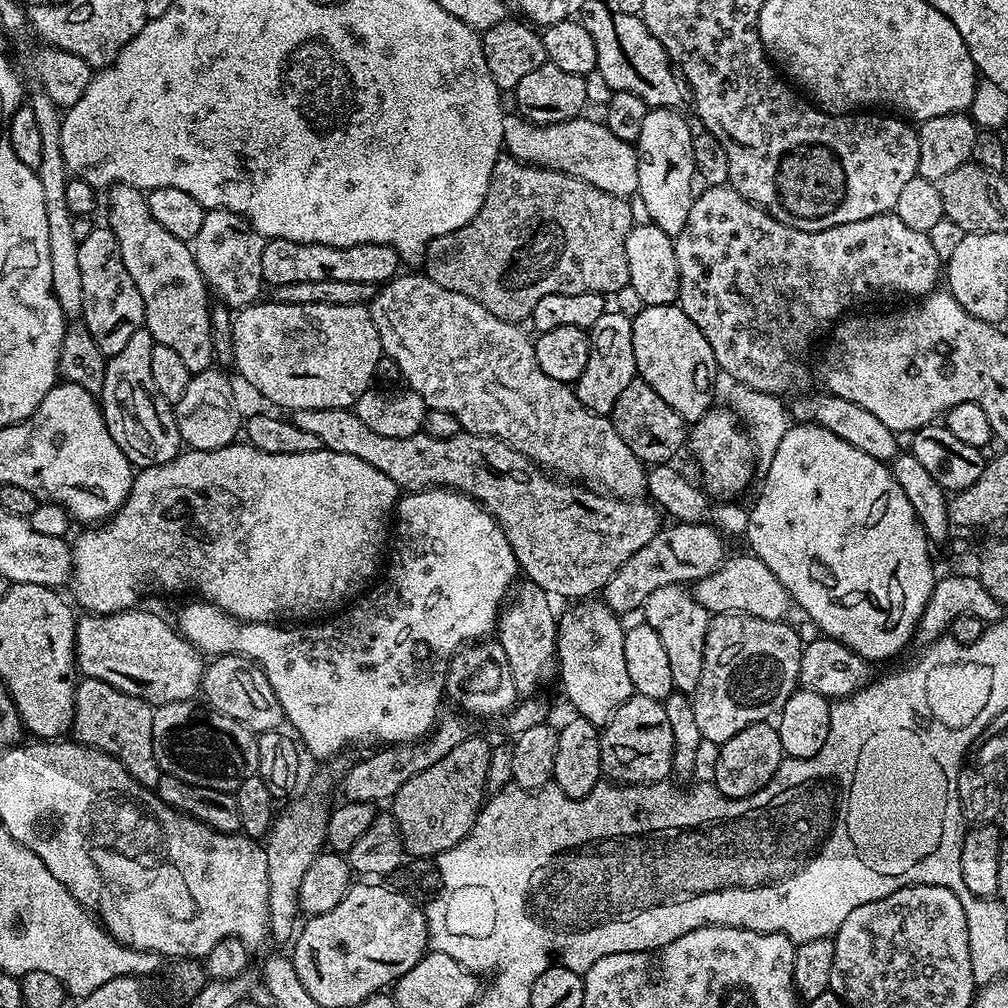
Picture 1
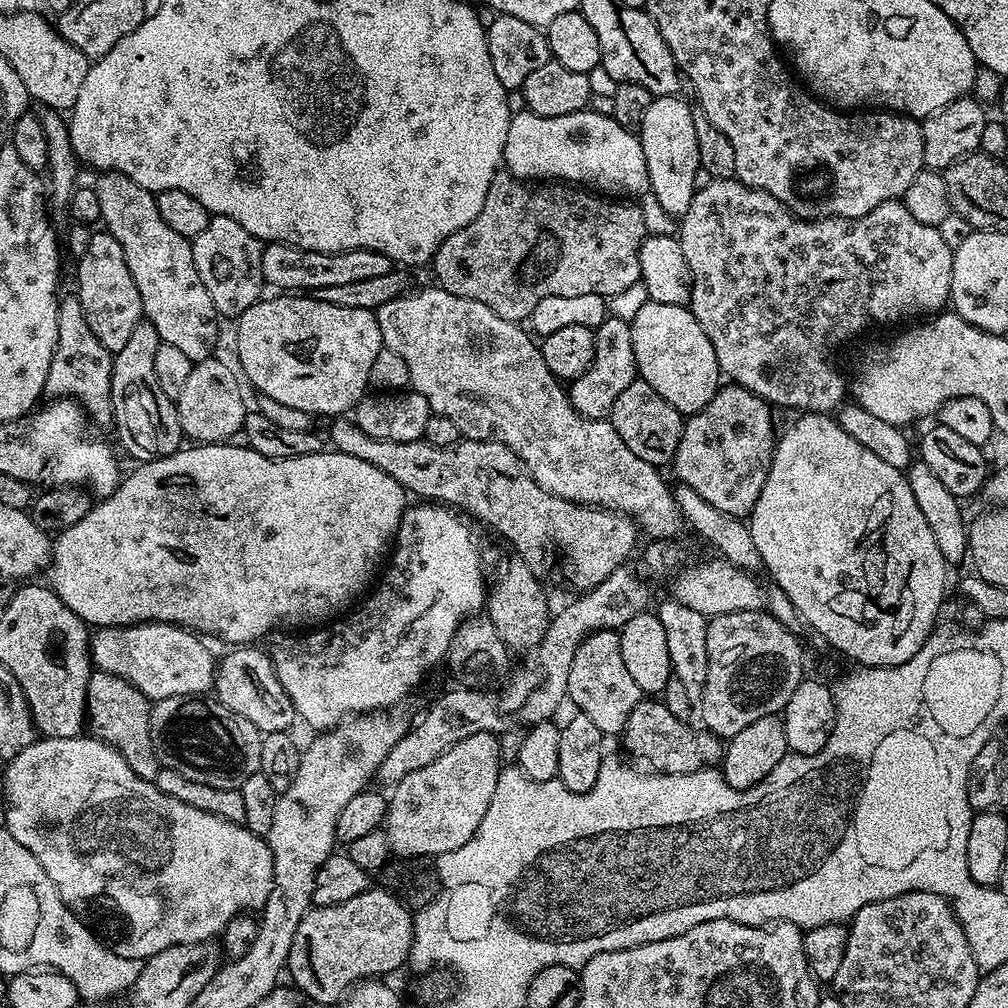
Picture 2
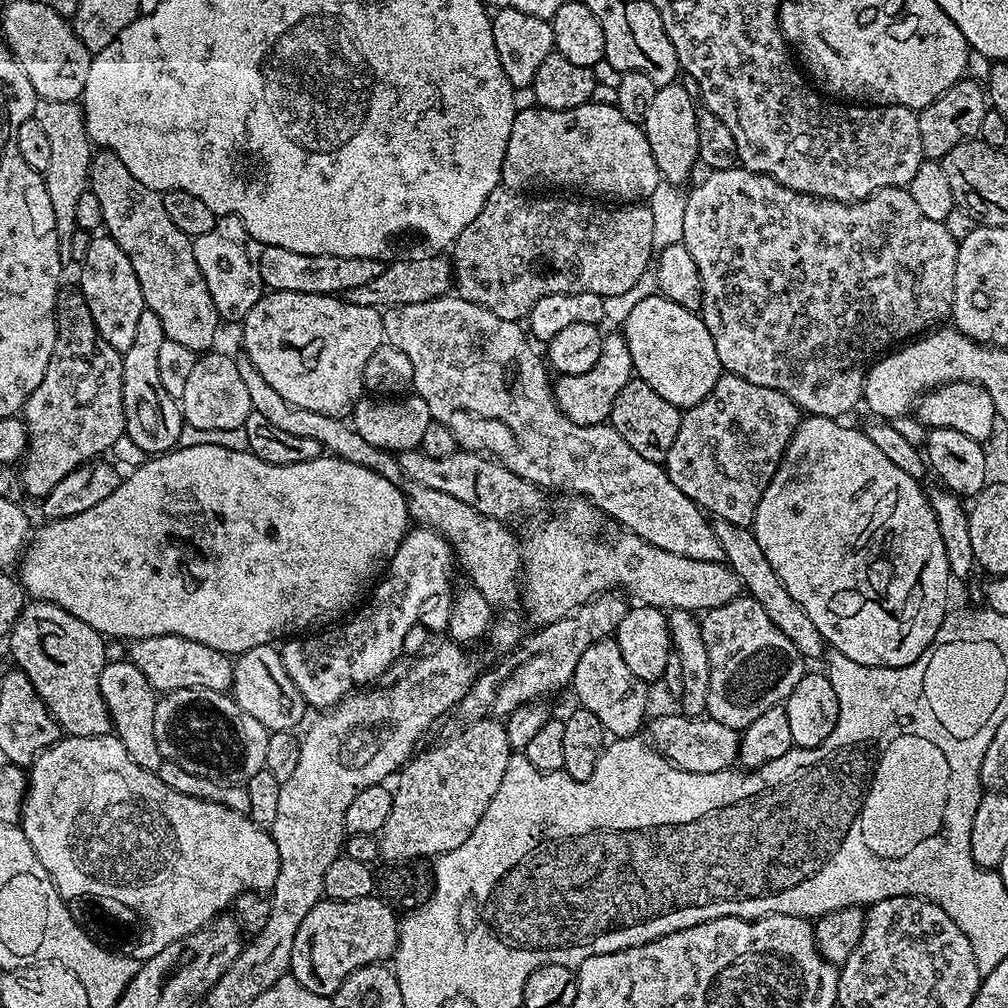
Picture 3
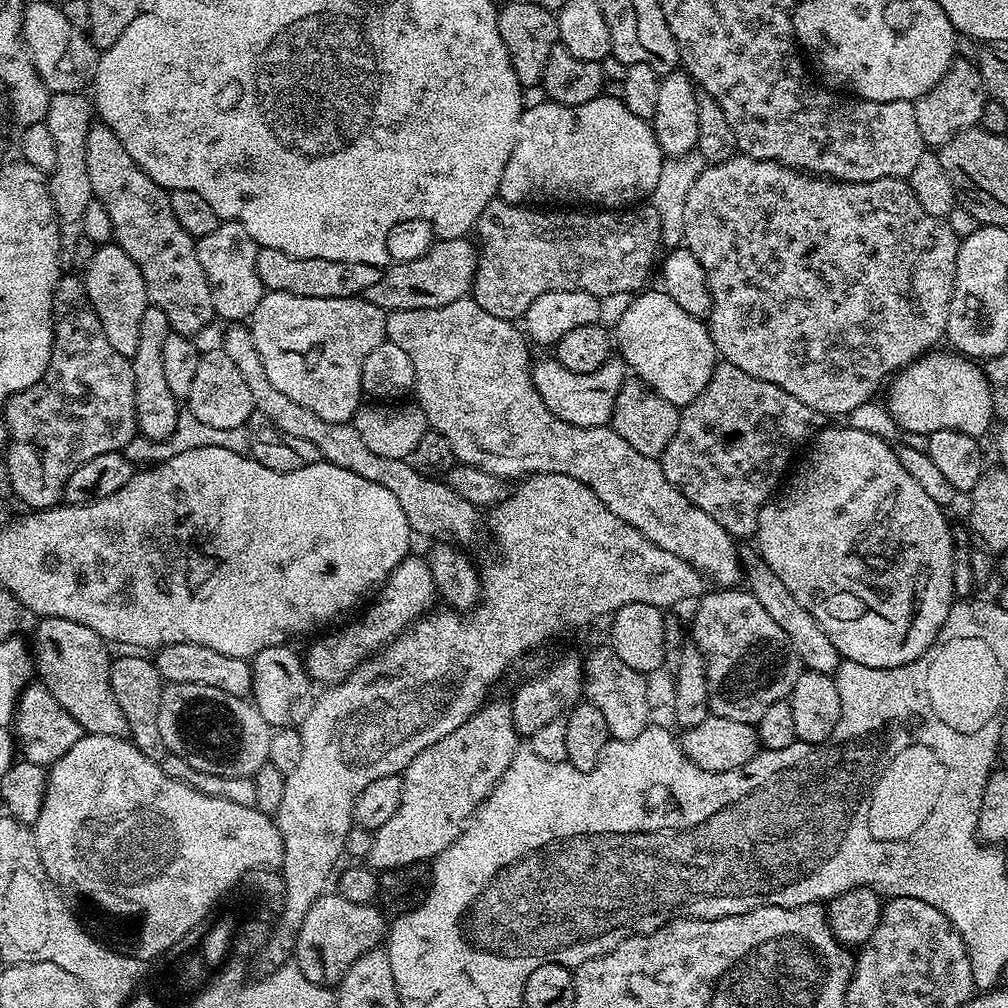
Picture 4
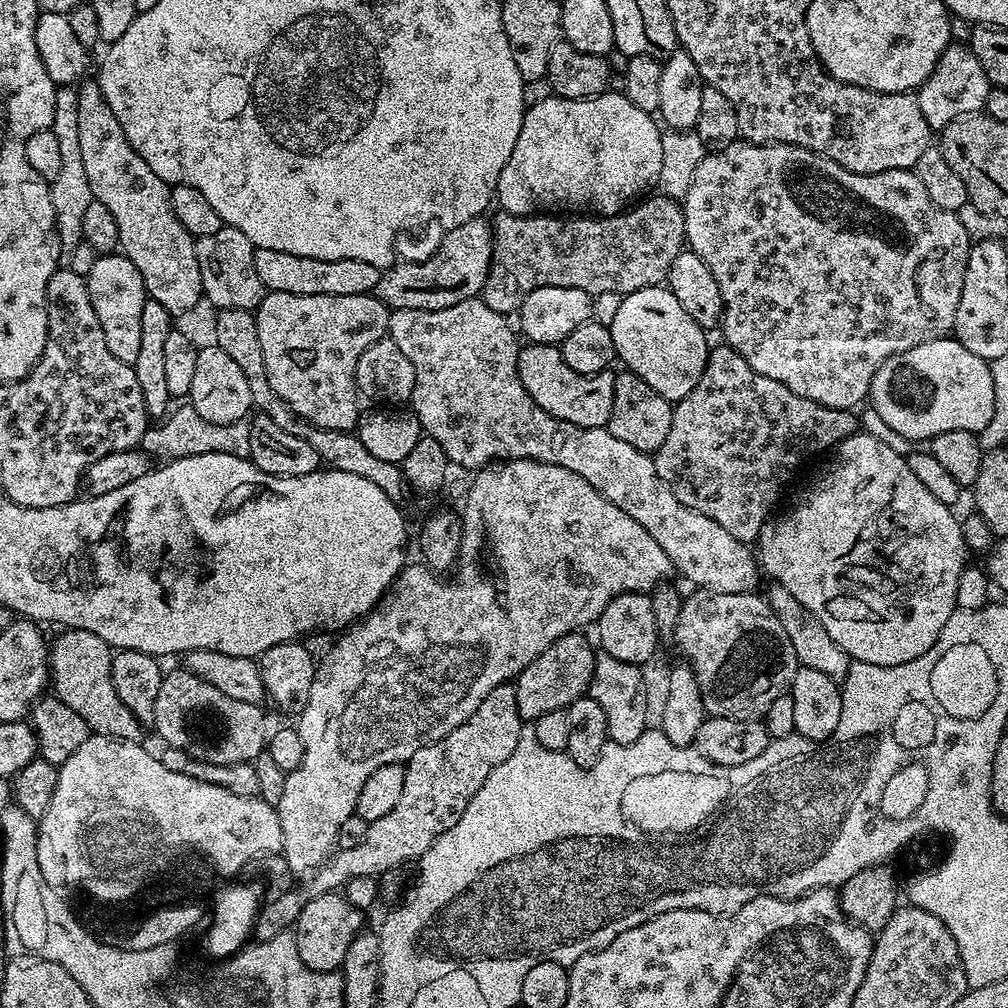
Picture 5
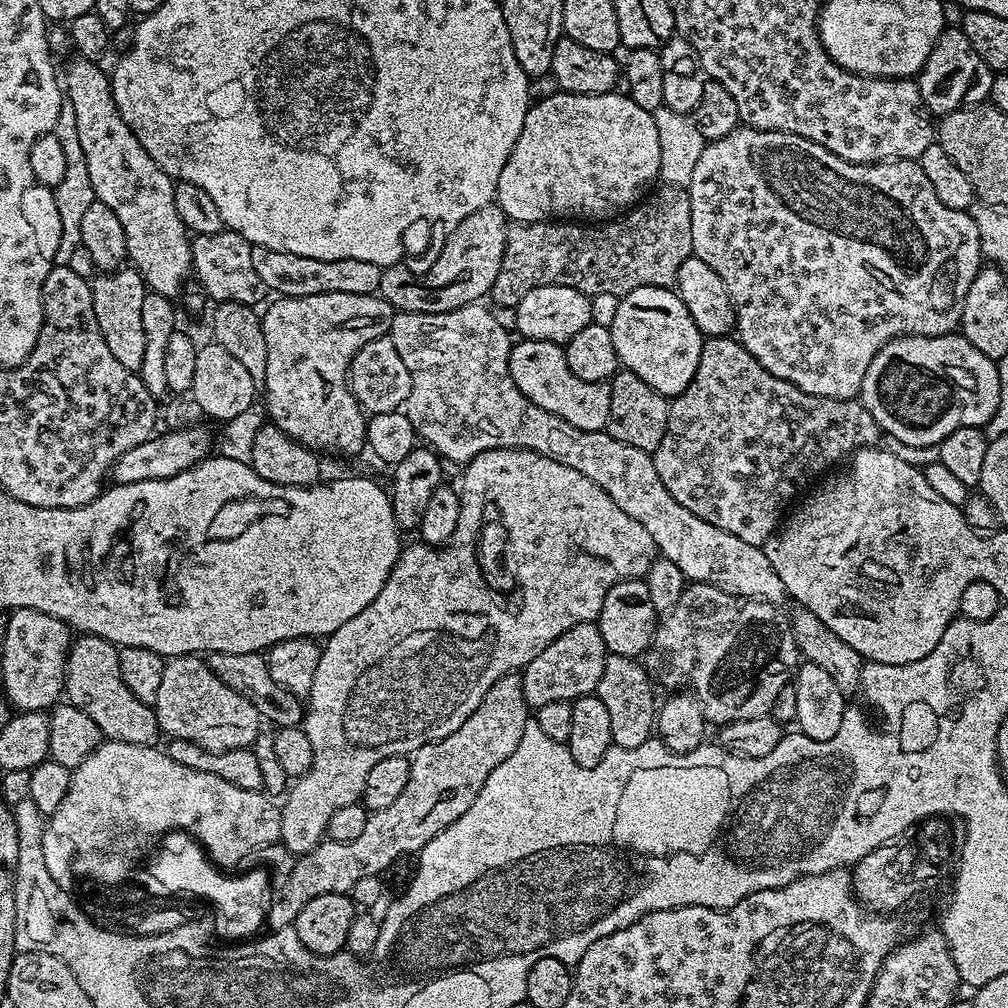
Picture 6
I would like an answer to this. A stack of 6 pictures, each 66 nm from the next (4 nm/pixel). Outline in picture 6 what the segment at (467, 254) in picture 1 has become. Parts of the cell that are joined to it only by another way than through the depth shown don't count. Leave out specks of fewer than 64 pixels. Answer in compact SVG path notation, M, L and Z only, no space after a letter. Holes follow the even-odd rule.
M665 183L653 196L645 195L627 215L615 222L513 223L508 229L506 250L502 254L502 270L498 270L498 278L494 278L490 300L512 310L526 293L538 286L570 286L590 298L598 294L621 297L642 286L666 288L675 285L682 262L691 256L688 189Z

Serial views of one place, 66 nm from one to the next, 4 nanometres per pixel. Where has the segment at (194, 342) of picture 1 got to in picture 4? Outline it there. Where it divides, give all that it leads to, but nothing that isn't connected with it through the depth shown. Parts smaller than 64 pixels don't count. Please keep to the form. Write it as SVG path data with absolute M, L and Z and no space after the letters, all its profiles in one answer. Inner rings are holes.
M99 122L93 123L86 134L86 167L90 174L90 186L95 200L106 206L110 214L112 240L126 254L130 254L130 262L138 266L142 278L146 282L146 294L151 307L162 310L166 314L169 329L180 332L184 336L195 337L211 320L214 320L212 299L210 298L210 282L206 282L206 273L202 271L202 262L198 262L196 240L182 226L178 226L178 218L170 210L169 189L159 188L148 175L126 154L126 146L118 138L114 130Z

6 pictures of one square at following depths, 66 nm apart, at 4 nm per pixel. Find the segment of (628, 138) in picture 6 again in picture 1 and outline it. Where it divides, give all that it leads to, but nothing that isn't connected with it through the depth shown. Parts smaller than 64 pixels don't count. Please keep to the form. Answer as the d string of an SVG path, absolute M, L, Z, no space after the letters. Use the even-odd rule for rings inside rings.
M508 114L504 117L504 148L507 155L513 156L524 164L535 164L538 168L553 168L559 172L569 172L574 178L582 178L590 182L590 186L598 186L598 190L606 190L606 194L632 198L639 193L638 158L636 149L629 141L610 134L608 125L596 120L577 118L558 122L557 124L531 124L519 114Z

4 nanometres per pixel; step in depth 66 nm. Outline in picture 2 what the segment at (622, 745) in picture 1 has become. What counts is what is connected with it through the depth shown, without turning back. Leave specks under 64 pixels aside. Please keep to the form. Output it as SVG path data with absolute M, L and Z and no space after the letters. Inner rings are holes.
M644 698L638 706L634 706L624 727L622 739L634 755L649 760L651 767L657 772L682 774L708 770L719 765L724 759L725 749L721 737L699 727L691 728L690 725L691 723L674 718L674 714L670 714L670 710L666 710L659 699Z

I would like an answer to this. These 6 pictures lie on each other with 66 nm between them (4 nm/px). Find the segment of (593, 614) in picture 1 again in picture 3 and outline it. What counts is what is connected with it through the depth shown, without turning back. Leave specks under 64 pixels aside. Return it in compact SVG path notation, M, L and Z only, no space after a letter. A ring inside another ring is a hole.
M615 639L599 640L578 658L578 666L572 675L570 685L571 691L576 691L579 707L590 710L590 714L598 717L598 722L602 722L605 733L612 738L623 738L626 736L635 736L641 730L644 724L644 715L648 712L648 688L649 685L638 674L630 671L630 666L626 666L625 660L622 659L622 650L618 650Z

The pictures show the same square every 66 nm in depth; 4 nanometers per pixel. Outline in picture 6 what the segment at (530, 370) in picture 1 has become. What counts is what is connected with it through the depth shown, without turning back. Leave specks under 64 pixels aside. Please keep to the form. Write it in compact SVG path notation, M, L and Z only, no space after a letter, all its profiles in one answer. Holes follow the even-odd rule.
M477 302L438 314L396 312L393 315L390 335L402 362L406 362L406 370L410 370L412 383L402 410L406 418L410 418L410 426L414 426L417 437L445 461L453 460L457 466L467 464L486 450L499 448L525 448L546 458L554 458L554 462L562 462L562 466L586 474L586 478L590 478L594 486L602 486L602 490L606 490L606 494L610 494L630 518L642 522L646 534L654 538L657 553L674 562L674 566L682 570L685 581L709 584L726 594L783 605L786 593L782 578L778 578L774 566L770 566L770 558L766 558L763 547L742 542L742 538L734 538L734 534L726 534L726 530L710 526L710 522L702 522L702 518L690 514L690 510L686 510L686 506L678 503L670 490L662 486L662 478L658 478L658 470L649 453L626 446L626 442L618 442L607 431L578 430L578 426L570 426L570 422L542 410L542 406L534 406L534 402L514 386L514 378L510 378L513 337L508 337L499 318L487 312L484 306Z

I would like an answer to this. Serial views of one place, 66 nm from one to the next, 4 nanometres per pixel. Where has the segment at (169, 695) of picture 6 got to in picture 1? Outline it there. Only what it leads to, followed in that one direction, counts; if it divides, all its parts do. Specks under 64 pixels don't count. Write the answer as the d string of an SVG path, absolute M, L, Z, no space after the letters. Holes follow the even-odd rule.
M192 700L161 704L154 711L154 758L158 762L161 773L165 776L182 778L182 782L194 786L210 786L210 790L222 790L235 793L246 778L258 773L257 733L251 732L246 725L234 718L226 718L226 714L213 712L207 706L199 708Z

